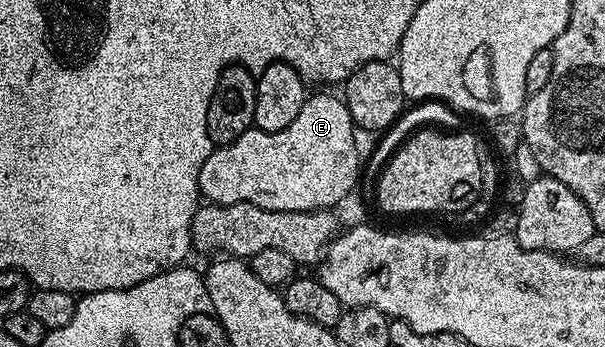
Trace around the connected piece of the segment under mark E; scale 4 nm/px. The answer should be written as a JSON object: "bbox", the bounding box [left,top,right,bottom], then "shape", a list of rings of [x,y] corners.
{"bbox":[199,92,360,211],"shape":[[[322,92],[326,93],[307,96],[304,107],[300,107],[300,115],[296,115],[284,131],[269,133],[251,127],[235,142],[210,152],[208,159],[204,159],[204,167],[200,167],[199,194],[215,205],[252,203],[268,211],[316,211],[338,207],[334,205],[340,204],[353,189],[355,192],[360,181],[358,145],[354,142],[356,126],[345,100],[341,96],[333,97],[330,94],[333,92]]]}

